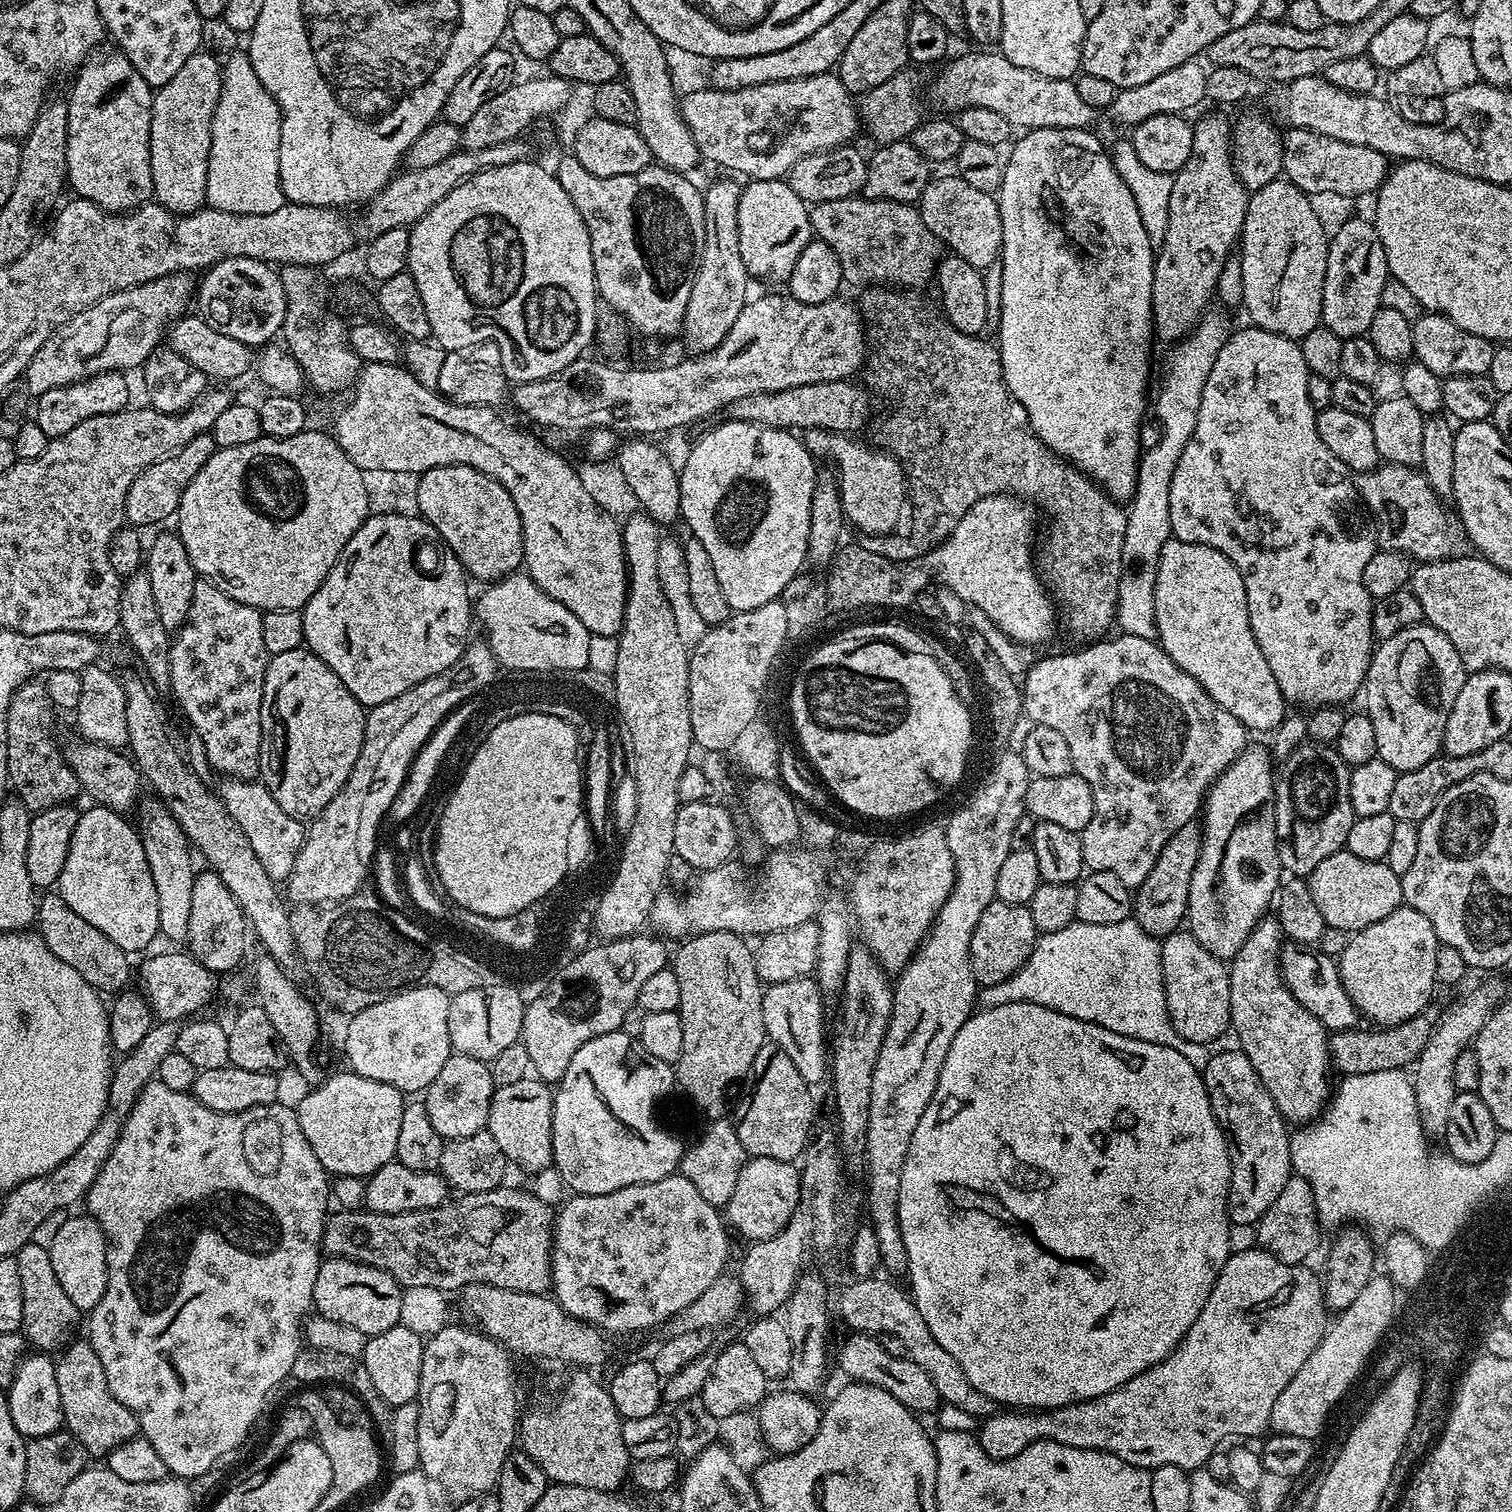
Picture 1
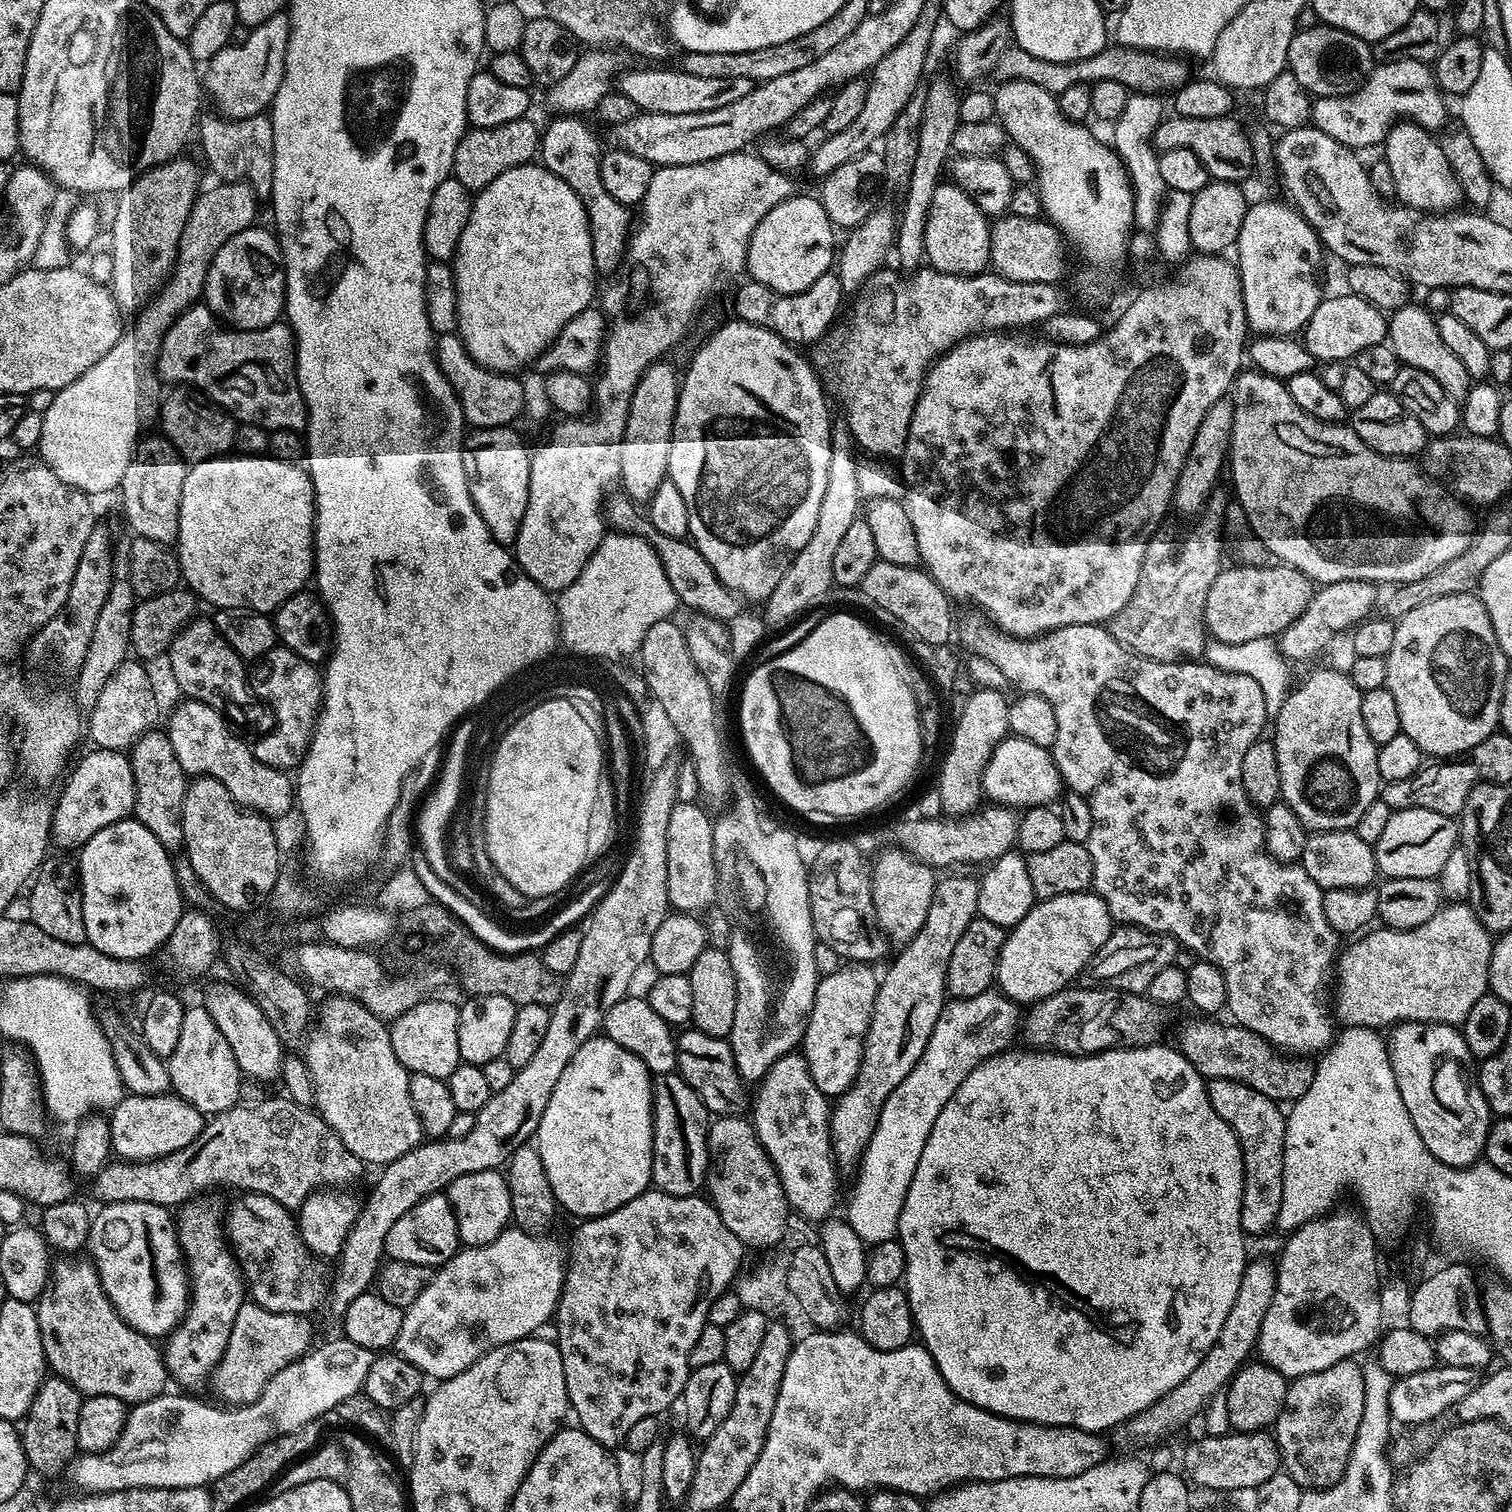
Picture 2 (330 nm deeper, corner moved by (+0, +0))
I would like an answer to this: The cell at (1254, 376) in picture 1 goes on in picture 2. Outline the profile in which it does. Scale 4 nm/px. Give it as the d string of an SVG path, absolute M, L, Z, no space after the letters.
M1291 203L1256 204L1247 209L1242 219L1240 233L1234 245L1235 263L1240 273L1242 298L1248 319L1249 329L1260 336L1291 337L1299 333L1307 324L1322 299L1320 280L1316 277L1316 268L1308 260L1316 260L1322 253L1322 245L1316 231L1307 220L1296 211Z

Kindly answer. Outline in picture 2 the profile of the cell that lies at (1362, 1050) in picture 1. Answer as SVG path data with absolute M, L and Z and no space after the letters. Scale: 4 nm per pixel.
M1216 1018L1196 1019L1200 1020L1190 1021L1181 1030L1178 1051L1187 1058L1190 1066L1194 1066L1194 1070L1200 1072L1201 1076L1208 1080L1233 1080L1234 1082L1242 1082L1246 1086L1258 1090L1258 1094L1266 1094L1266 1098L1277 1102L1285 1102L1284 1100L1294 1102L1299 1096L1306 1094L1306 1090L1310 1090L1310 1082L1316 1073L1311 1059L1305 1058L1300 1054L1285 1054L1266 1038L1262 1038L1256 1032L1251 1032L1249 1028L1239 1026L1227 1028L1226 1025L1219 1024L1216 1021L1219 1019Z

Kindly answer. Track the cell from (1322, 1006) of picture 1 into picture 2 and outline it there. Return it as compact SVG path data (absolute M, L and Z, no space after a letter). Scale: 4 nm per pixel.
M1405 1020L1395 1025L1395 1027L1387 1033L1386 1043L1388 1045L1390 1066L1394 1070L1394 1082L1398 1082L1398 1094L1402 1094L1402 1102L1406 1106L1406 1110L1410 1110L1410 1118L1414 1122L1414 1126L1418 1130L1418 1134L1422 1138L1422 1142L1426 1146L1426 1150L1430 1150L1430 1154L1434 1154L1434 1158L1438 1158L1442 1162L1446 1162L1447 1164L1454 1165L1456 1167L1467 1167L1470 1164L1477 1163L1477 1161L1481 1159L1484 1150L1484 1143L1488 1137L1490 1109L1488 1103L1486 1102L1486 1098L1480 1089L1478 1072L1474 1067L1474 1058L1466 1046L1463 1031L1461 1031L1459 1027L1451 1024L1431 1024L1426 1020Z

